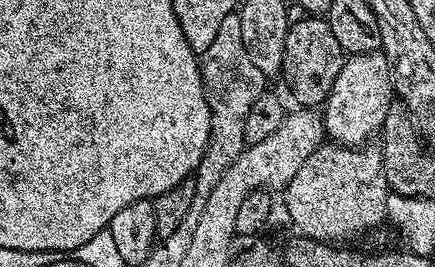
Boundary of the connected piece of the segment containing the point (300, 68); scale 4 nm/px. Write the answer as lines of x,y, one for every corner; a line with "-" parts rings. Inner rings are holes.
299,17
287,28
285,37
285,57
281,79
287,82
287,91
296,99
303,109
315,109
326,104
329,93
333,89
333,81
337,81
337,73
341,73
345,52
337,37
333,37
333,29
329,29
326,18

